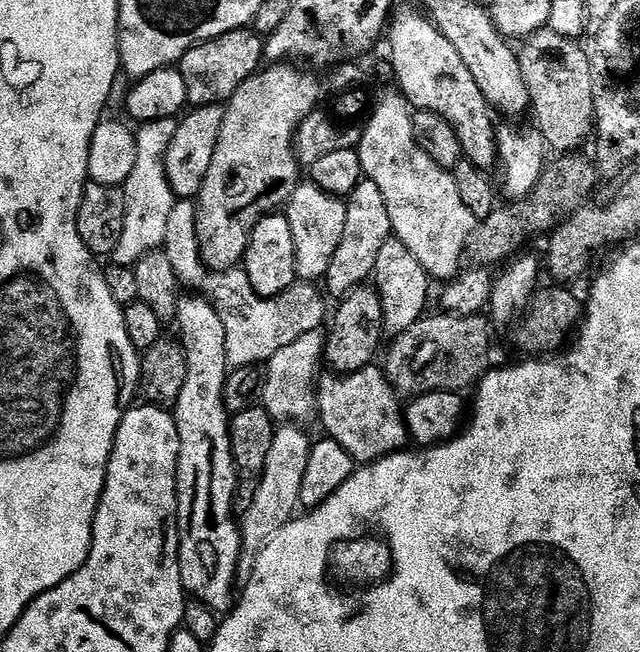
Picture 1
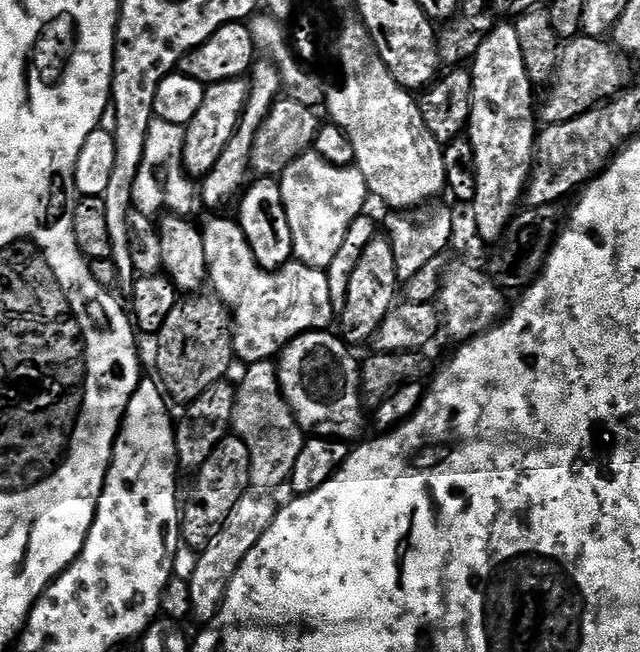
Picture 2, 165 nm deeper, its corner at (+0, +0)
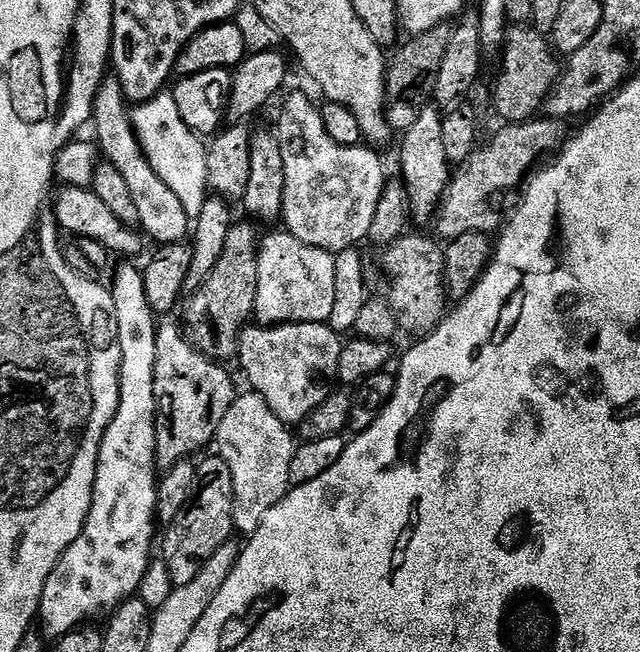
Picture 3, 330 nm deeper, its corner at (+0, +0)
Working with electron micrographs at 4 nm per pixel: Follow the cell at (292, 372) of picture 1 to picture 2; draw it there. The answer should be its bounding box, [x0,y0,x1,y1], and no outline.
[232,360,306,490]

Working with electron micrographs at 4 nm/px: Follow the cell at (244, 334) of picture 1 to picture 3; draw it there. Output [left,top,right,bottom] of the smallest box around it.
[255,230,335,326]

